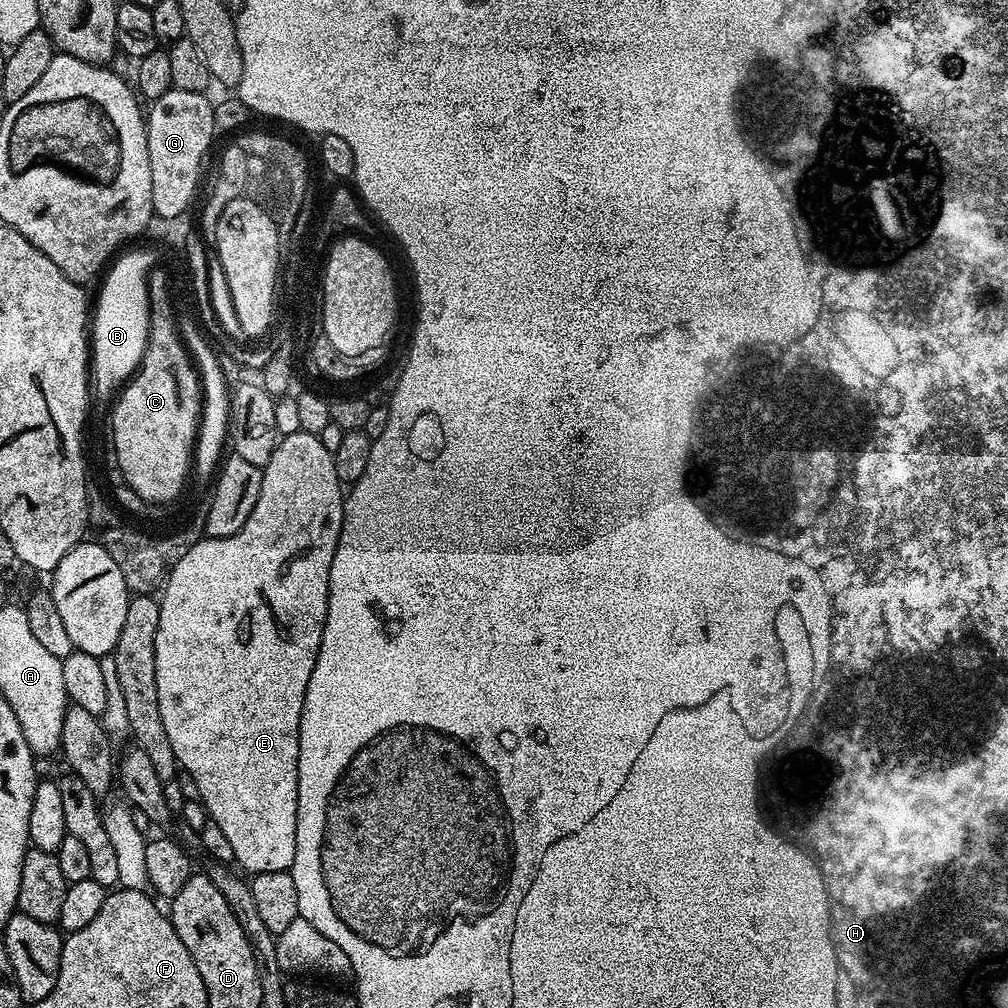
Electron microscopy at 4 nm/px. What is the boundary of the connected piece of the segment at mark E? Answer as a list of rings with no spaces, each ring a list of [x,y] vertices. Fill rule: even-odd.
[[[299,431],[283,437],[277,443],[274,454],[270,454],[270,462],[264,465],[262,471],[262,490],[258,494],[258,502],[254,502],[254,510],[250,510],[250,518],[246,518],[244,525],[233,536],[197,539],[168,572],[162,584],[164,596],[159,597],[158,638],[154,642],[158,711],[162,713],[162,726],[166,726],[166,738],[170,738],[170,746],[174,746],[176,763],[194,778],[201,794],[200,803],[208,811],[209,821],[218,825],[222,834],[226,834],[234,850],[235,863],[241,864],[239,867],[248,874],[286,872],[294,862],[298,830],[300,719],[306,698],[306,686],[310,686],[310,674],[314,670],[314,662],[322,646],[322,634],[328,613],[330,562],[334,562],[334,550],[338,550],[346,503],[340,479],[334,470],[332,453],[326,450],[326,446],[322,446],[319,436],[309,432]]]

